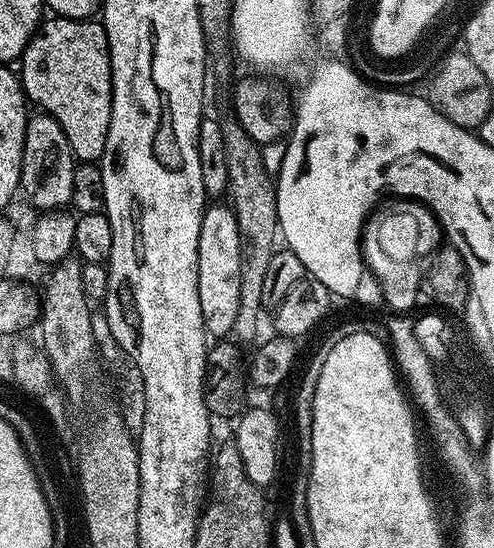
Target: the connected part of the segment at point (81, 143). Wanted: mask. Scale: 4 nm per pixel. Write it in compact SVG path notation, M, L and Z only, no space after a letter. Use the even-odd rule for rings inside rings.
M51 16L51 19L49 18L40 25L39 29L31 37L31 41L28 42L27 47L23 49L21 55L21 63L23 62L23 74L21 70L23 93L34 105L35 102L39 105L36 107L42 113L51 114L53 120L57 120L57 124L61 124L61 132L65 132L65 136L71 145L71 153L75 155L79 162L98 163L105 152L105 140L109 136L109 120L111 119L111 53L107 43L107 33L102 21L99 20L80 20L77 18L60 18L58 16Z

